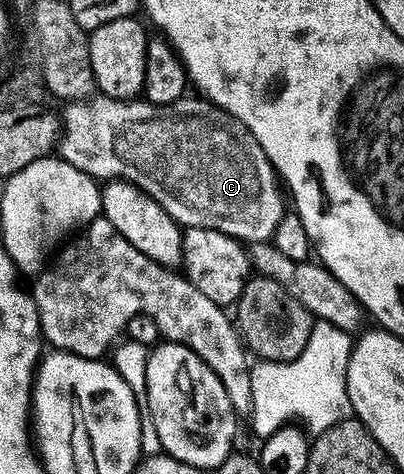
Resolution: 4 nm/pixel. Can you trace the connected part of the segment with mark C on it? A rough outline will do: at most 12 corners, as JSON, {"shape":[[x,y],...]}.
{"shape":[[201,96],[61,111],[60,157],[183,228],[271,241],[288,212],[240,120]]}

